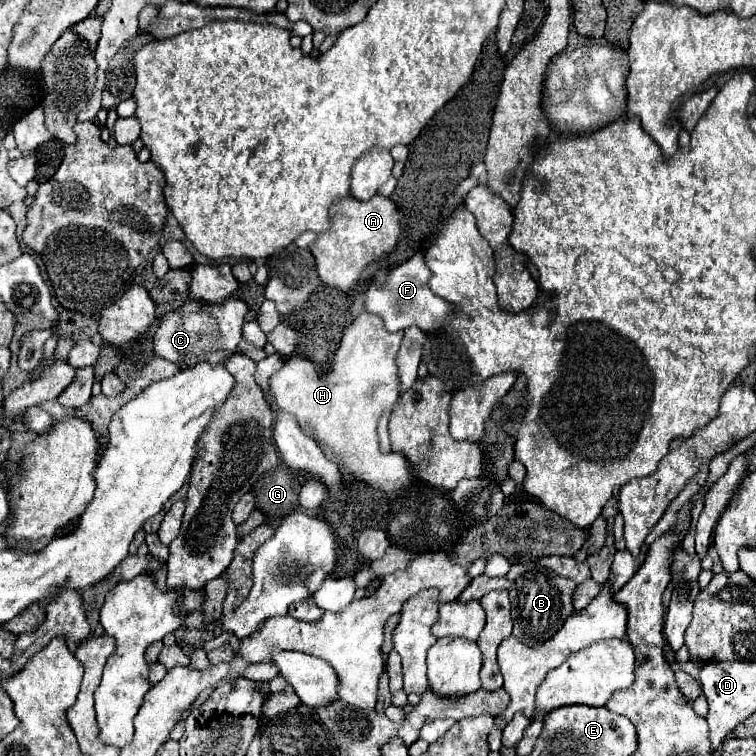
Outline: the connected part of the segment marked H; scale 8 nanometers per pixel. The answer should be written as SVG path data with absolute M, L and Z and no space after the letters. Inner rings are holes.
M362 311L354 323L344 329L326 375L320 375L312 361L290 357L270 379L272 409L292 413L300 427L306 425L310 433L338 457L342 469L384 493L396 493L416 481L410 471L410 461L402 453L380 451L376 433L380 417L390 413L400 397L400 377L394 363L394 353L398 353L400 341L400 331L386 331L379 316ZM362 391L370 391L370 397L376 397L376 407L370 407L366 399L356 397Z

